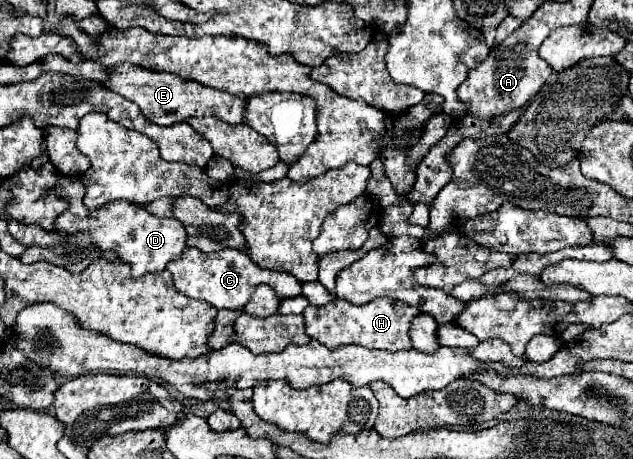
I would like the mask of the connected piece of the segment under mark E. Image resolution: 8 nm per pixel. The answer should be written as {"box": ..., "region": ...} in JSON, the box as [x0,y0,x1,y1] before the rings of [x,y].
{"box":[103,62,245,126],"region":[[[121,62],[121,66],[107,66],[107,70],[109,70],[109,78],[103,82],[103,86],[121,94],[123,98],[135,102],[141,108],[143,116],[149,122],[155,122],[159,126],[173,126],[173,124],[185,122],[187,118],[201,118],[201,116],[215,116],[233,126],[243,122],[245,98],[241,98],[241,96],[205,88],[199,82],[183,80],[175,74],[143,70],[129,62]]]}

